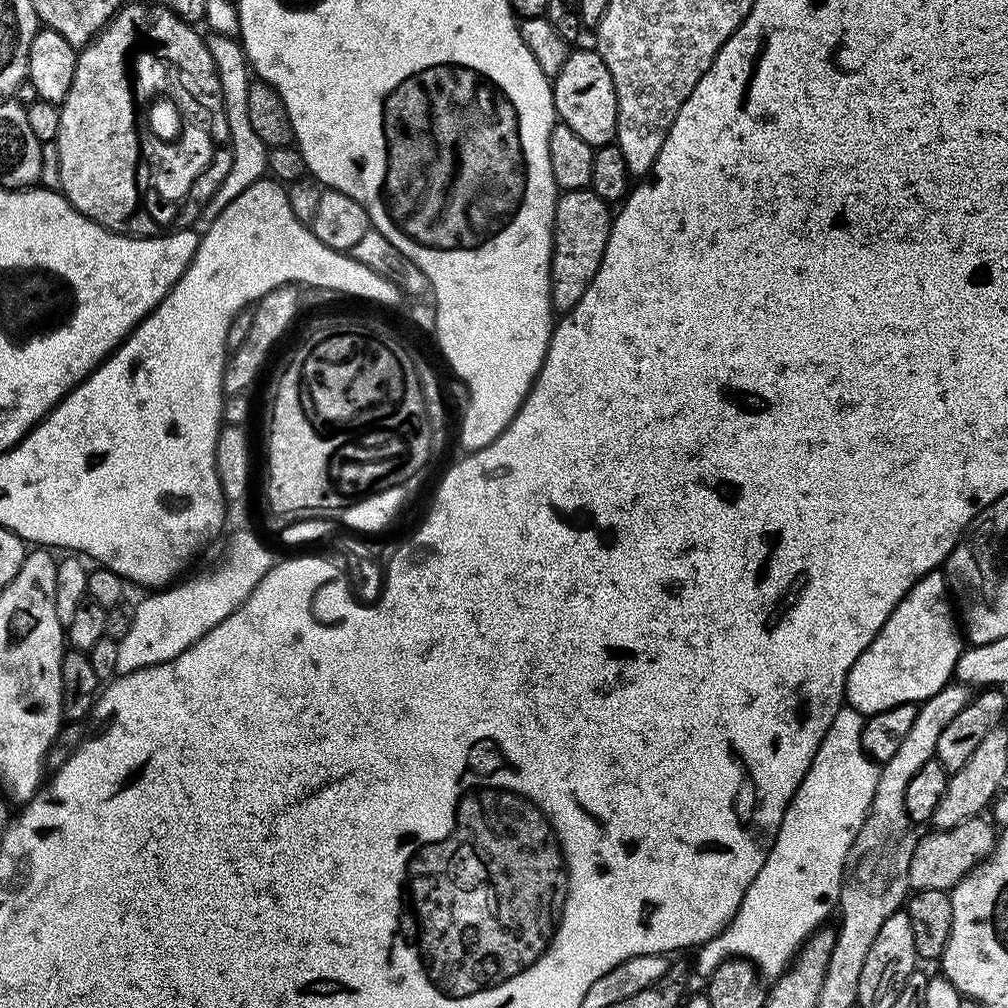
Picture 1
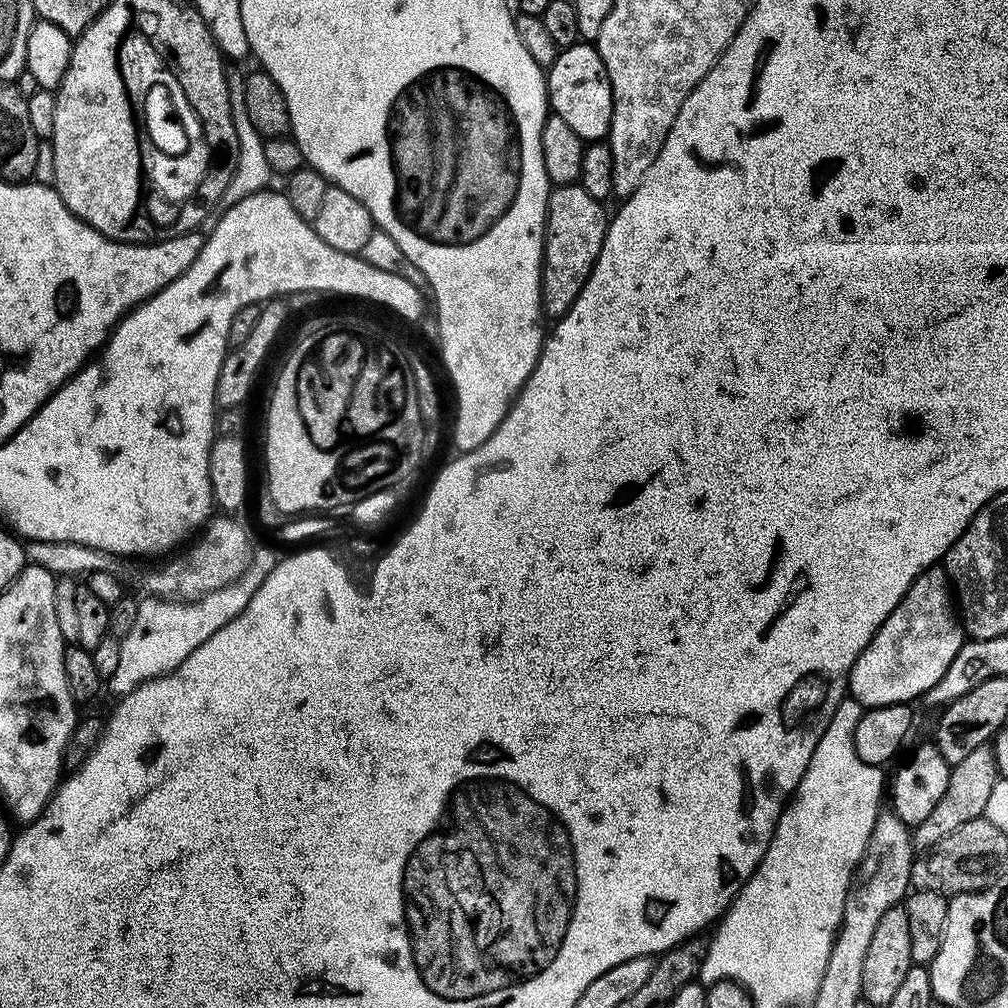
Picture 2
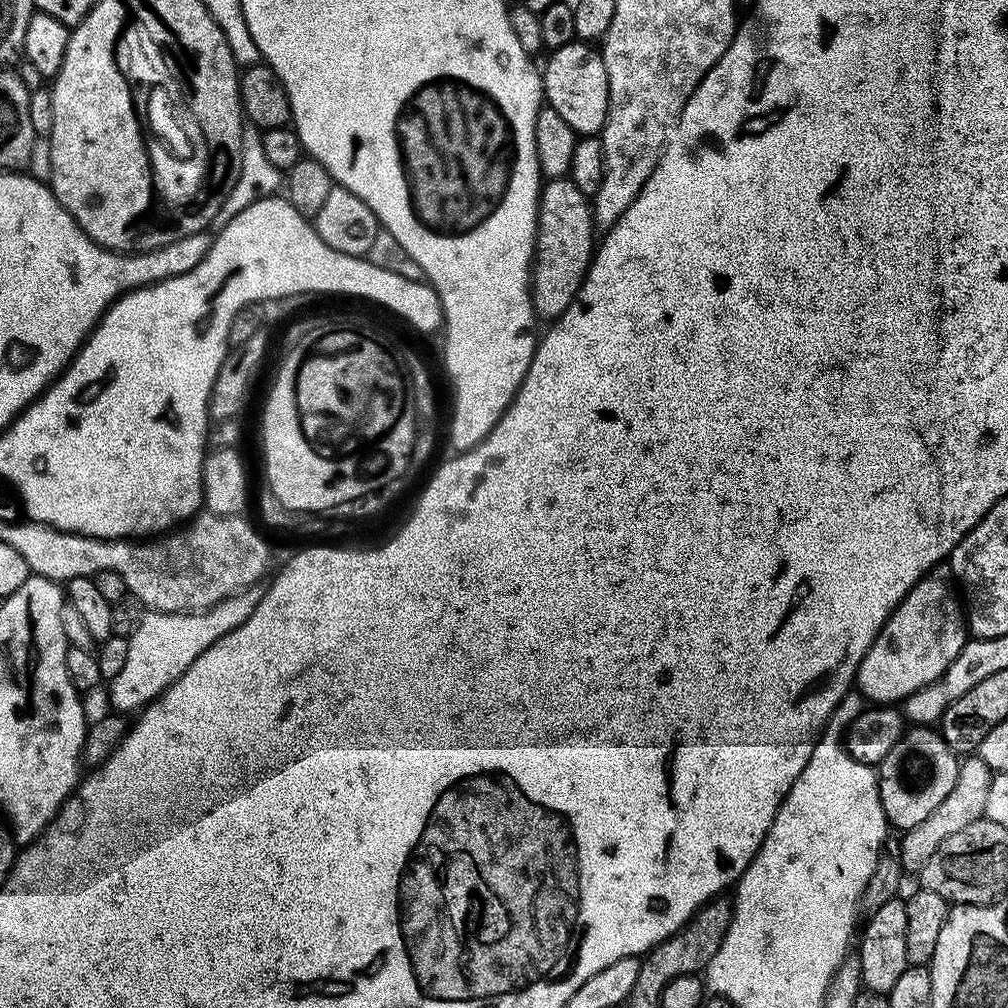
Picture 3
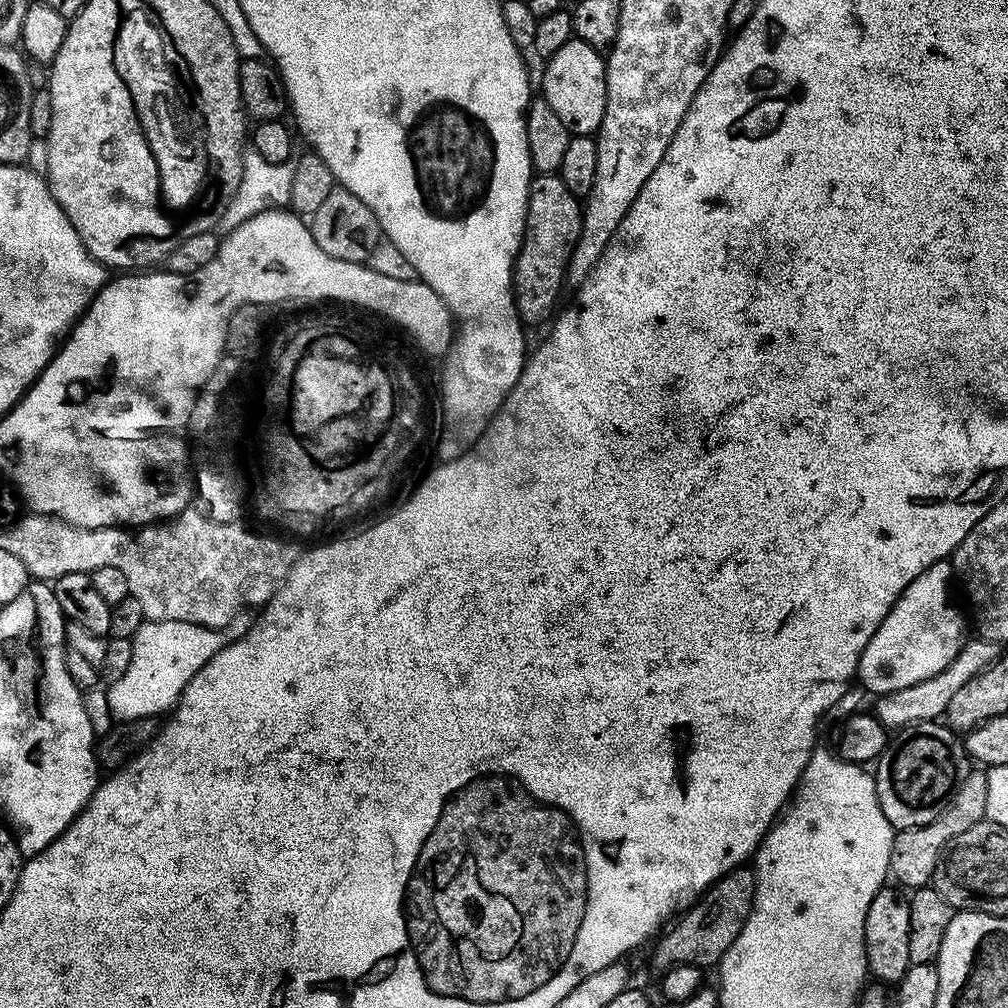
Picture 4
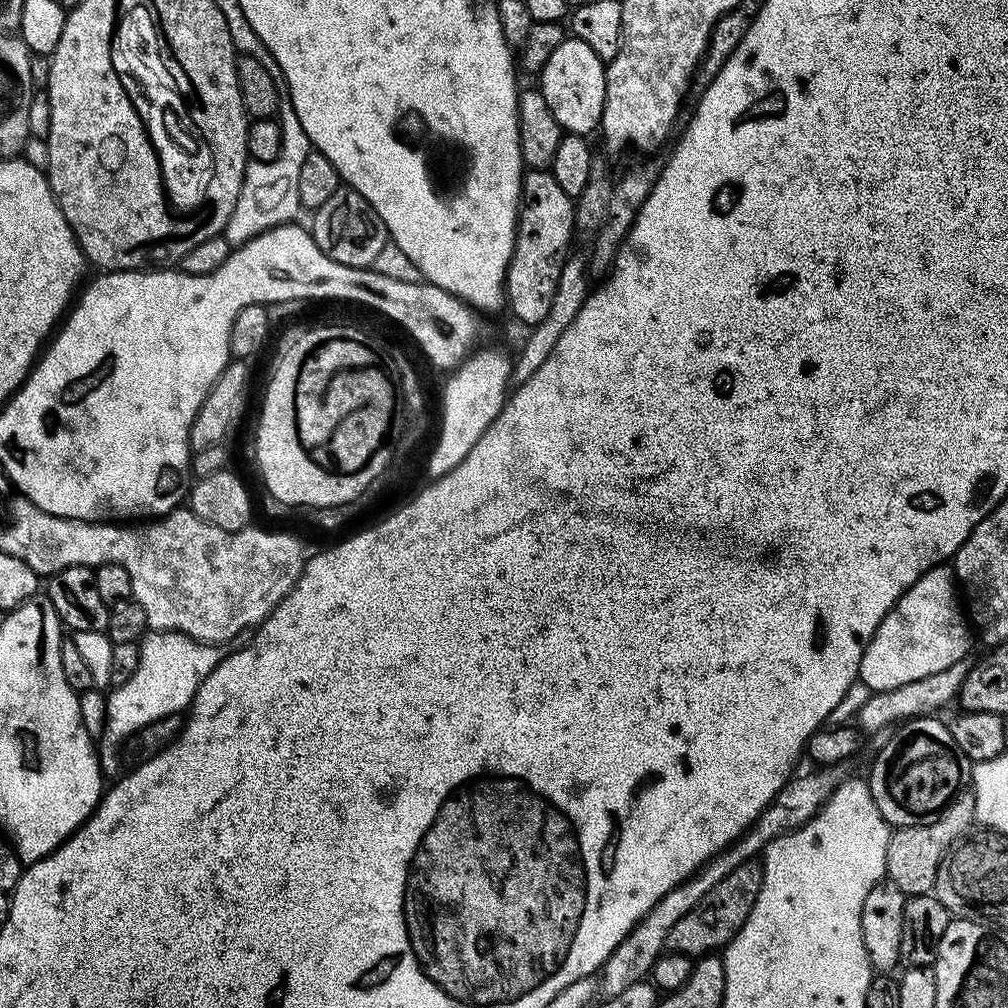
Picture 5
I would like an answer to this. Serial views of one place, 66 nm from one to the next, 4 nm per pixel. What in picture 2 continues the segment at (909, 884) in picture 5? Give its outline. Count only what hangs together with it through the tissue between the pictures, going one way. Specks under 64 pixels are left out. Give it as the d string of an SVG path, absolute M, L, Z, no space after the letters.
M991 743L978 746L962 762L952 766L951 770L950 778L946 782L946 794L942 794L938 806L930 810L930 815L921 824L911 829L912 842L917 849L932 848L938 842L942 842L946 834L954 834L958 826L966 826L966 822L981 819L986 810L986 801L990 799L990 793L993 792L997 780L1001 779Z

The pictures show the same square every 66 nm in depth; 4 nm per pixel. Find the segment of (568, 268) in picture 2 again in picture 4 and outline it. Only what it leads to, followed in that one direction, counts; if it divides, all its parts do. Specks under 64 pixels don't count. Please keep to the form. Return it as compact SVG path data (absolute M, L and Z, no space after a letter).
M556 174L533 175L532 184L528 187L528 213L524 223L524 241L520 243L520 253L515 258L512 273L516 308L525 325L544 324L557 315L556 307L560 304L560 295L563 294L564 288L566 289L568 263L583 225L581 201L574 194L570 194L570 190L566 190L566 182L562 182Z

